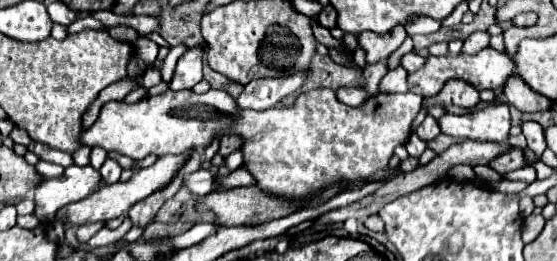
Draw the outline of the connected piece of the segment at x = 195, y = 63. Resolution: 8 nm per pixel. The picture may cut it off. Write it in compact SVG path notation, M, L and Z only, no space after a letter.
M205 44L203 46L193 46L189 48L177 62L173 80L171 80L171 90L185 90L185 88L193 88L199 80L203 80L201 74L201 58L205 54Z

